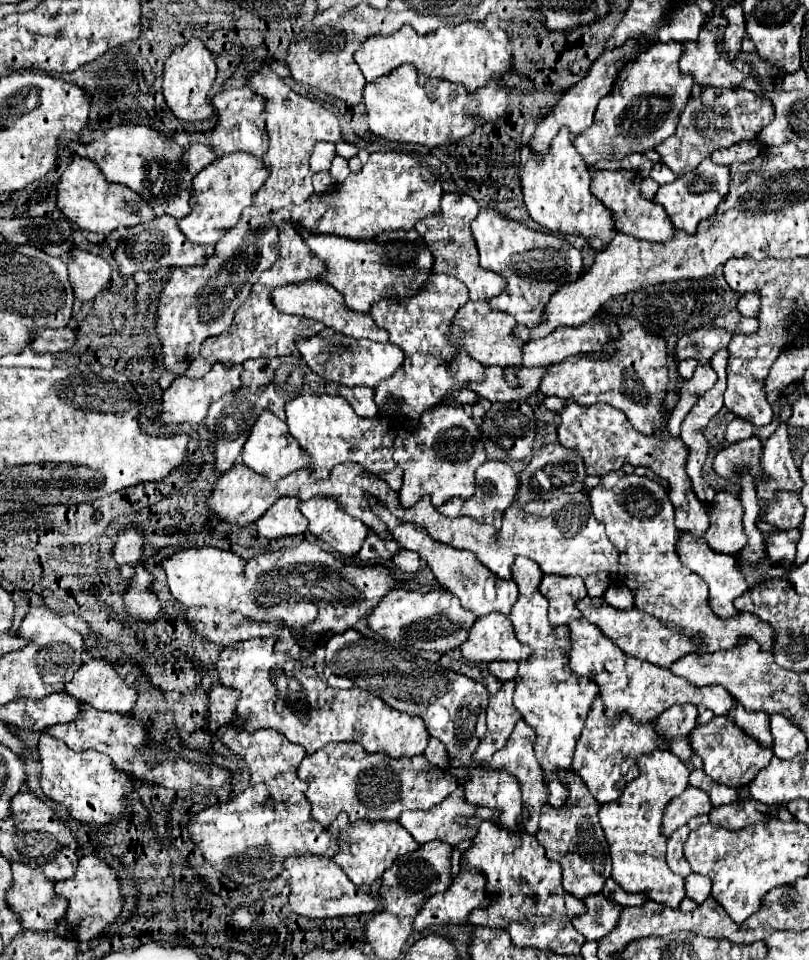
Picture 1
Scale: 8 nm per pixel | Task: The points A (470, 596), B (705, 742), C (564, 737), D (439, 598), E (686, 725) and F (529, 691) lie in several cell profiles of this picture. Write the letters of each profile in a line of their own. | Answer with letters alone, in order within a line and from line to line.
A
B
C F
D
E

